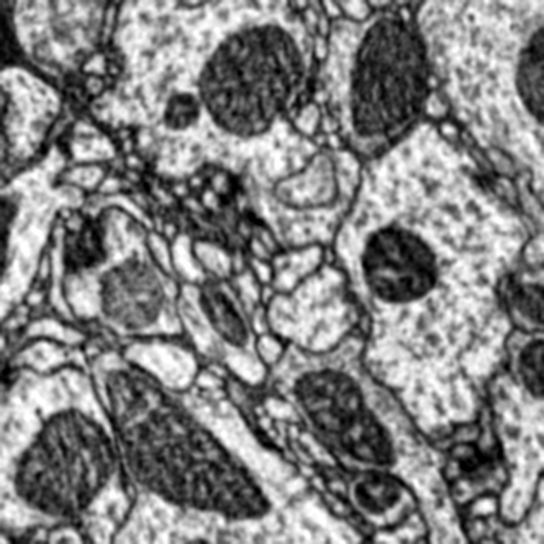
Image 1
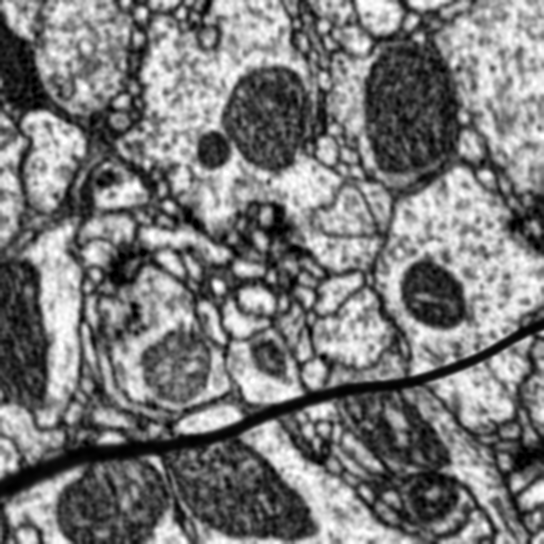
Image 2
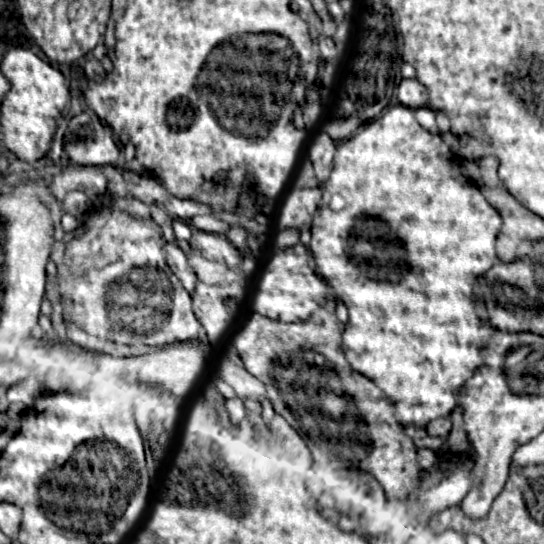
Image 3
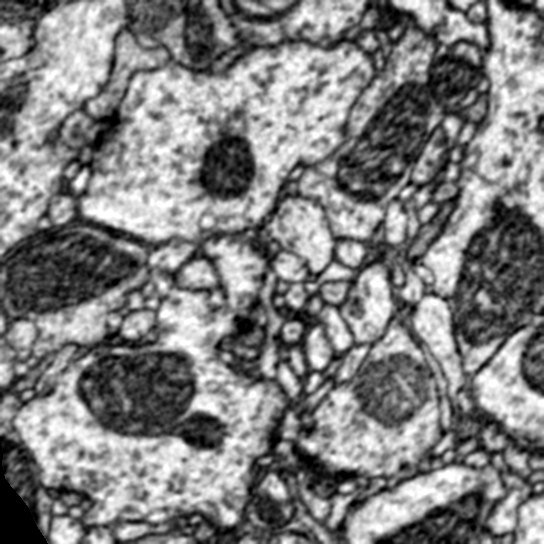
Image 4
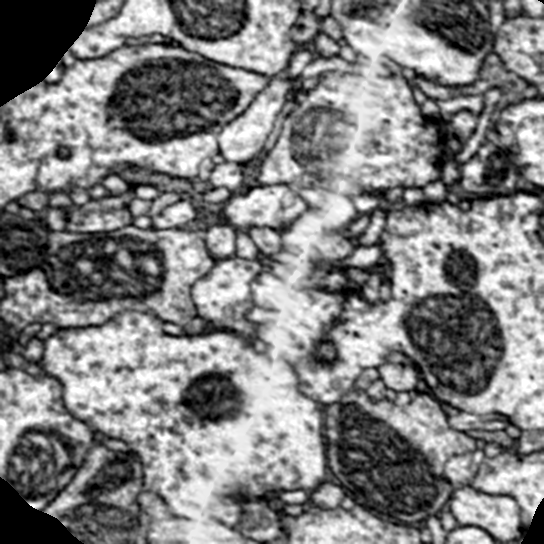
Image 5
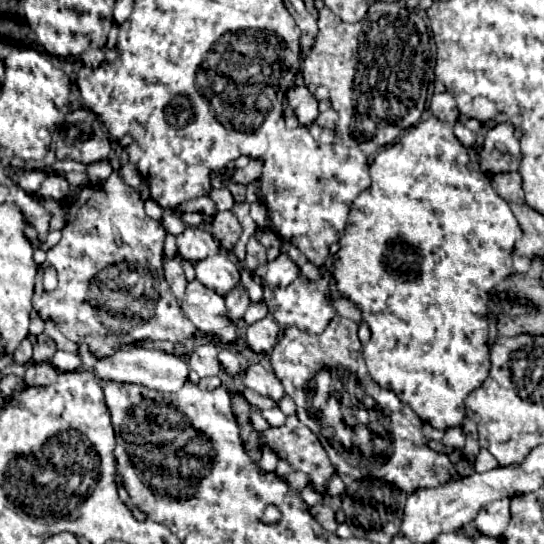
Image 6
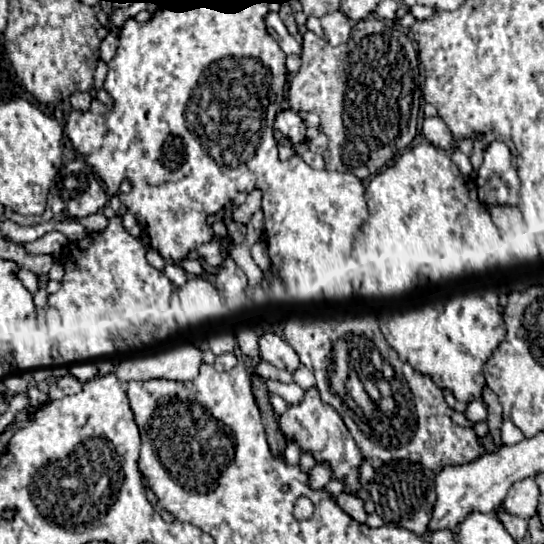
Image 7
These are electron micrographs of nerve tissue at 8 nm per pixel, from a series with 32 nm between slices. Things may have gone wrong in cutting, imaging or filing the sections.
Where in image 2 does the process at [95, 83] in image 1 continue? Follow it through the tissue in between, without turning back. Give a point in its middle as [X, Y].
[119, 120]

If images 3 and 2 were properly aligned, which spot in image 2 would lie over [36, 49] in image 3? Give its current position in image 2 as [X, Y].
[53, 107]

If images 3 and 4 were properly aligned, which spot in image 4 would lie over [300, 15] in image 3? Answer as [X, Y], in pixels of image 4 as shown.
[53, 381]

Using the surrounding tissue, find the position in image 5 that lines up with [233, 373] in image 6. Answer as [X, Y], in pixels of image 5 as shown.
[203, 194]

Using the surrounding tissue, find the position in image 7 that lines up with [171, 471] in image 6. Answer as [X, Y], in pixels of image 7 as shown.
[197, 466]

